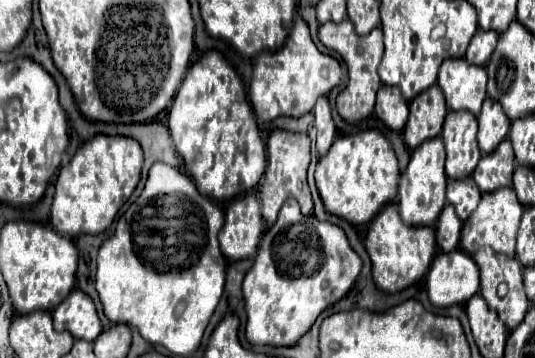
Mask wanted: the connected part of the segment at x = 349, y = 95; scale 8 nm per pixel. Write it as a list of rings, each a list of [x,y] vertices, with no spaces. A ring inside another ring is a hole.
[[[344,18],[342,22],[326,22],[326,24],[322,24],[320,26],[320,38],[322,38],[324,46],[336,50],[342,56],[342,60],[346,62],[346,68],[348,68],[348,84],[344,86],[344,90],[336,98],[338,114],[346,122],[358,122],[358,120],[366,118],[374,110],[376,92],[378,92],[378,88],[382,84],[380,76],[378,76],[378,68],[380,68],[382,54],[384,54],[382,30],[372,28],[366,36],[360,36],[360,34],[356,34],[354,24],[350,22],[350,18]]]

